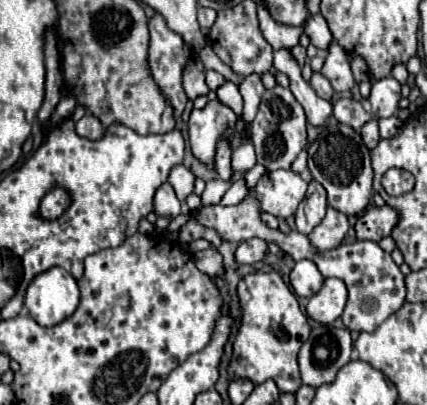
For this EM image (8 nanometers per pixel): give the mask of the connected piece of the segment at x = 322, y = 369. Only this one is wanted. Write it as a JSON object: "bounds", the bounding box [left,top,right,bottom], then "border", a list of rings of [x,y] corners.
{"bounds":[297,324,353,388],"border":[[[313,324],[309,340],[305,340],[297,356],[303,384],[319,388],[333,382],[339,368],[349,362],[351,348],[353,342],[347,328]]]}

